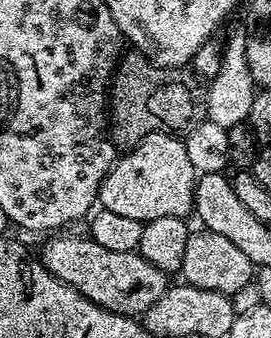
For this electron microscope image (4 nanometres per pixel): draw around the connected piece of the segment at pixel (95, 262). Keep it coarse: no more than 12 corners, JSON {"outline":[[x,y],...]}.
{"outline":[[53,234],[41,265],[83,298],[140,317],[167,274],[138,251]]}

